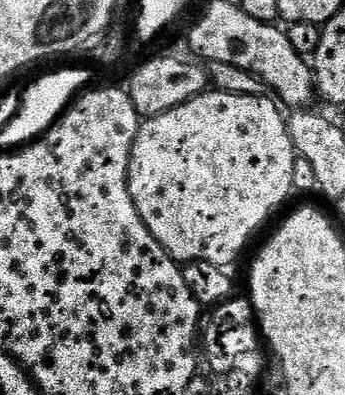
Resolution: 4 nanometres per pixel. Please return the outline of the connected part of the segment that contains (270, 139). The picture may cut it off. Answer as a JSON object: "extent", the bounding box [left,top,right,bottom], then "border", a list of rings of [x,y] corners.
{"extent":[129,91,297,267],"border":[[[208,91],[200,93],[199,96],[173,107],[170,113],[162,113],[156,117],[146,118],[145,123],[140,124],[137,131],[137,139],[133,143],[131,162],[129,163],[129,195],[133,195],[133,203],[153,239],[165,247],[167,254],[180,263],[192,261],[208,261],[214,265],[231,267],[231,264],[239,257],[239,252],[251,241],[251,236],[267,221],[267,216],[274,209],[279,209],[287,201],[287,196],[293,193],[293,163],[297,156],[295,144],[291,141],[291,132],[287,129],[288,118],[283,117],[284,110],[270,96],[267,95],[233,95],[232,93],[221,93]]]}

